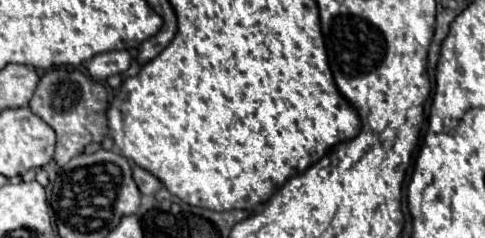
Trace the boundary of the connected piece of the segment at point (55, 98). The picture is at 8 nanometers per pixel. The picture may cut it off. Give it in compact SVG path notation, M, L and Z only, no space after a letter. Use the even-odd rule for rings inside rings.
M55 68L49 70L37 84L37 90L29 102L29 110L45 120L57 134L55 144L55 164L67 164L73 156L81 154L85 144L101 142L107 136L105 108L107 108L107 90L103 84L91 80L81 70Z

